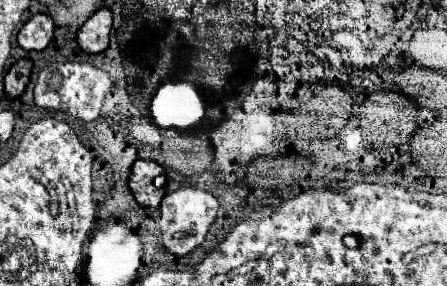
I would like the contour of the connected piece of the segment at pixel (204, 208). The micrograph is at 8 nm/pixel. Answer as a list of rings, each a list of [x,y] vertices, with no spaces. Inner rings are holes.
[[[182,187],[172,193],[166,193],[160,203],[160,231],[164,247],[178,257],[192,253],[204,241],[210,225],[216,219],[216,211],[218,211],[218,199],[208,191],[196,187]]]

